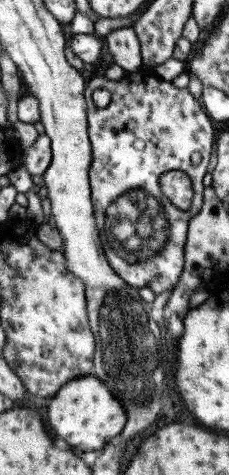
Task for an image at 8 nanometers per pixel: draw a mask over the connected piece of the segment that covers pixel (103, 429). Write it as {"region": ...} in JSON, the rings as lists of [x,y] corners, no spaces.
{"region":[[[90,374],[63,383],[60,389],[47,399],[46,419],[56,437],[64,439],[72,449],[76,449],[76,453],[84,453],[100,449],[110,437],[118,435],[122,431],[126,415],[104,382]]]}

